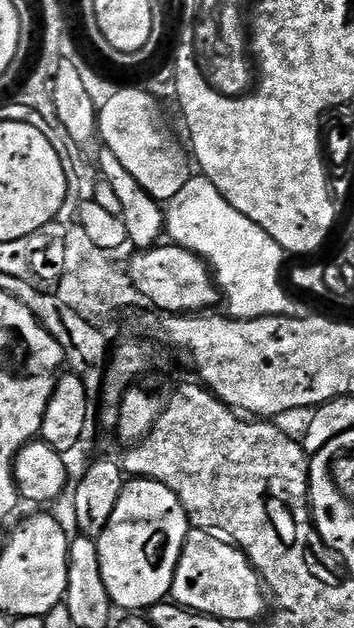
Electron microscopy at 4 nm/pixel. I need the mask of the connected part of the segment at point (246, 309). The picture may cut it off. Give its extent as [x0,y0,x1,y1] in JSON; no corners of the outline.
[164,173,299,319]

